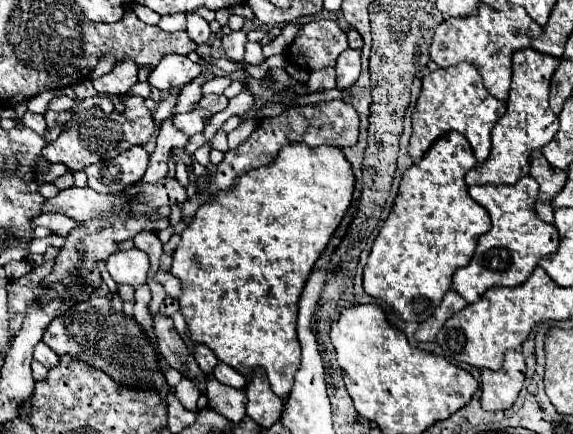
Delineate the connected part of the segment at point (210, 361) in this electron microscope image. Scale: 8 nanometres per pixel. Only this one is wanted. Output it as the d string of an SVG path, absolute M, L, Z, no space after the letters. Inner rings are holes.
M194 345L194 359L196 359L196 363L200 365L200 369L204 371L204 373L212 373L212 369L216 367L216 363L218 363L218 359L214 357L214 353L206 347L206 345Z

